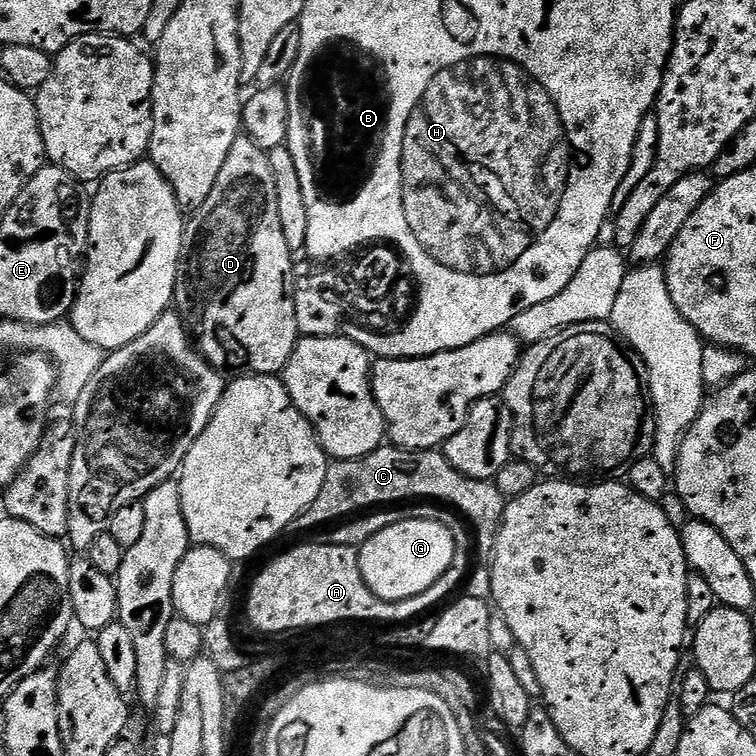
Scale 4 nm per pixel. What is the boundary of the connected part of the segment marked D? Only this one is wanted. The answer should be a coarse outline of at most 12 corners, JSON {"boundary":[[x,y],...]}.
{"boundary":[[237,136],[184,225],[175,311],[213,369],[301,339],[268,153]]}

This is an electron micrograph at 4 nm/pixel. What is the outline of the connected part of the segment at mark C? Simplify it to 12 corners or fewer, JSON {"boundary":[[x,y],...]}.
{"boundary":[[382,446],[332,460],[291,531],[401,502],[451,506],[474,529],[466,595],[488,600],[506,501],[443,451]]}

